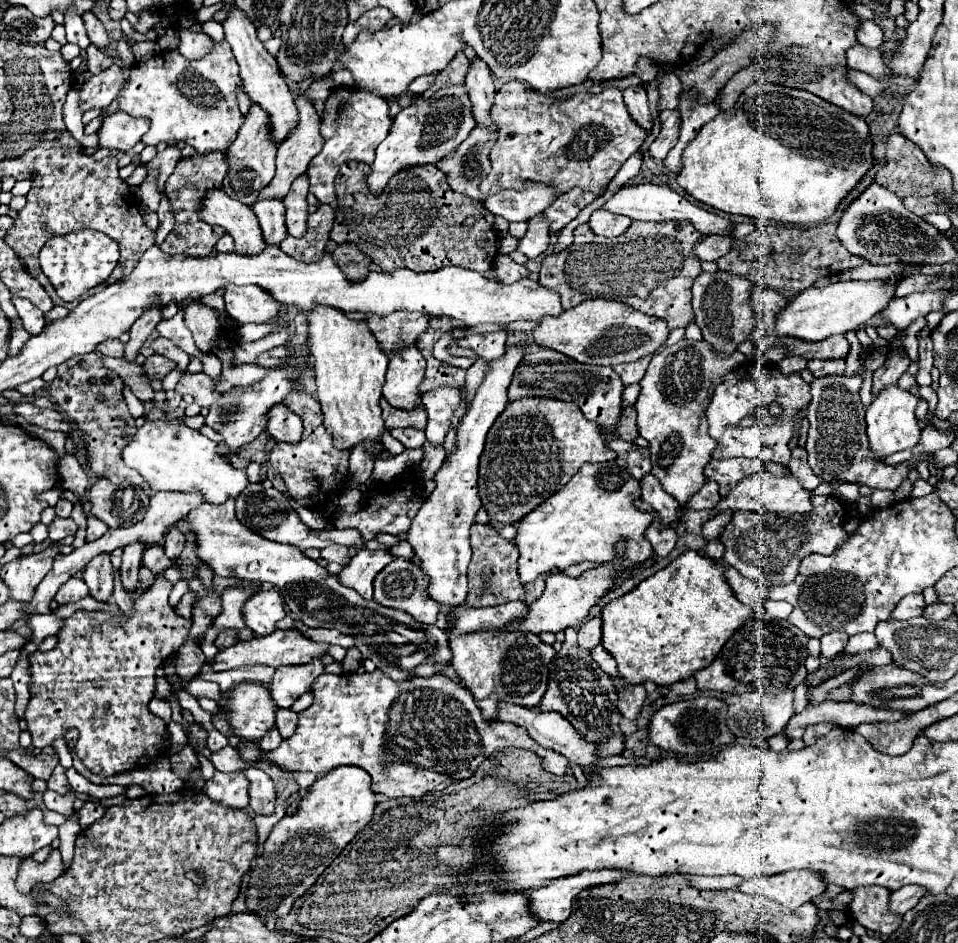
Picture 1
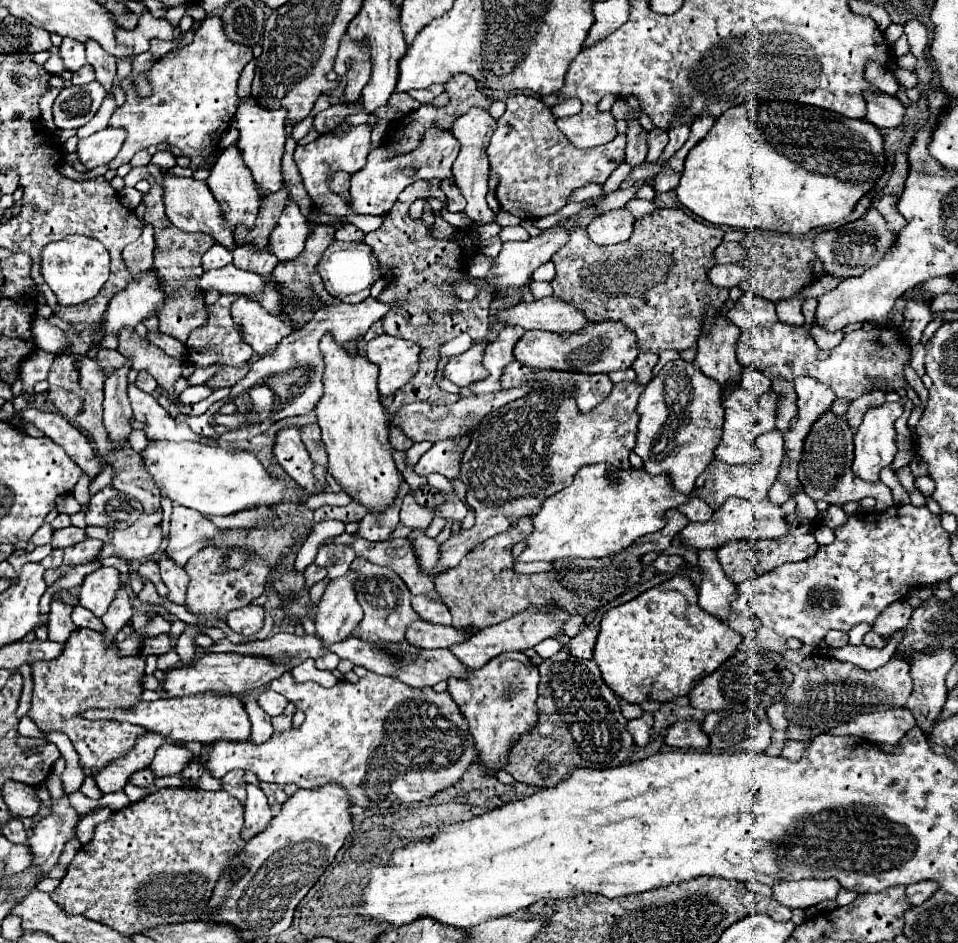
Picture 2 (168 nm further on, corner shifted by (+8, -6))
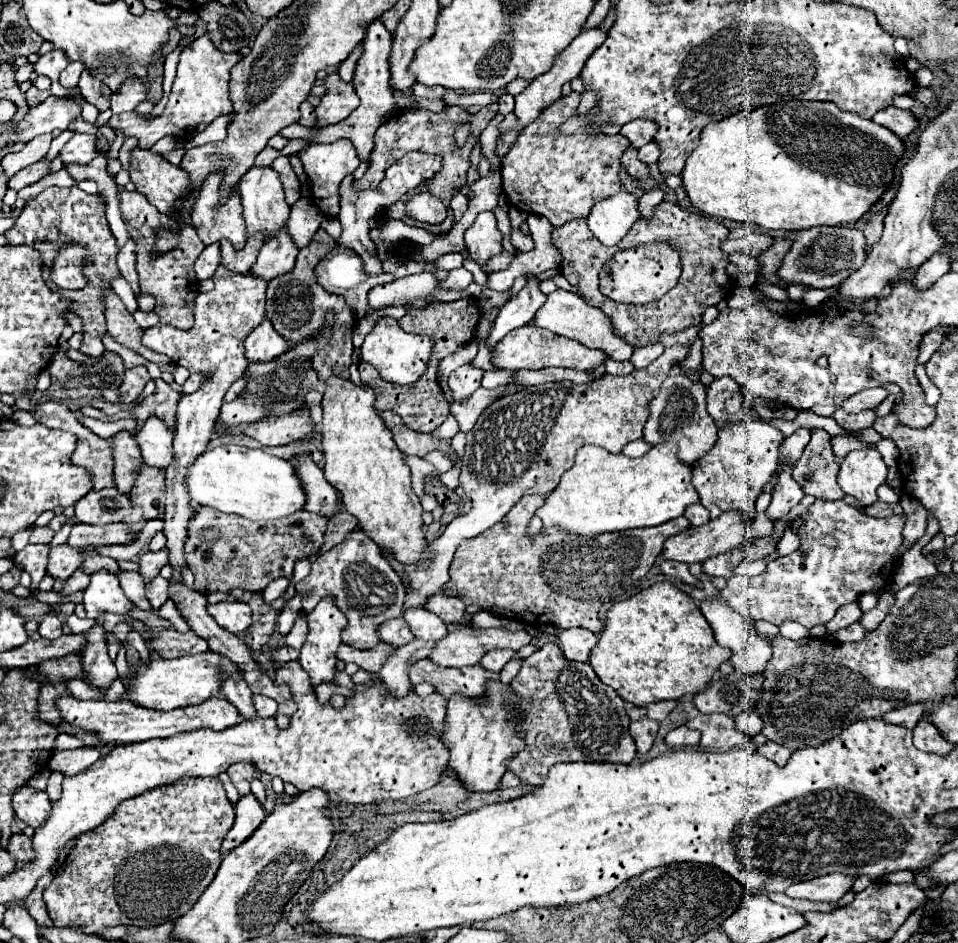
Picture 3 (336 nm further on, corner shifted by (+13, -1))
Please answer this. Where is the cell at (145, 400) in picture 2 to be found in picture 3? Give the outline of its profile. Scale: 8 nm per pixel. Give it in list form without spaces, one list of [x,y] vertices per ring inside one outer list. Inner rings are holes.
[[[150,415],[142,429],[134,433],[136,443],[140,445],[144,463],[150,467],[166,469],[172,461],[172,441],[174,441],[174,429],[170,429],[162,419],[156,415]]]

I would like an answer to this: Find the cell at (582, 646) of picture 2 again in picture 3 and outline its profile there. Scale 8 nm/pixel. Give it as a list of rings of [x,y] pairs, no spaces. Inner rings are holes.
[[[572,627],[568,631],[562,631],[558,637],[566,659],[570,661],[588,661],[590,651],[598,643],[598,635],[582,627]]]

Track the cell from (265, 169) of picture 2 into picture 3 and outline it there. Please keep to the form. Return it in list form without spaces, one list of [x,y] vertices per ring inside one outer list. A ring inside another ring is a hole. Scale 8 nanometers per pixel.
[[[252,167],[242,179],[240,179],[240,195],[244,205],[244,219],[246,219],[246,231],[248,235],[254,231],[264,233],[264,237],[272,237],[276,229],[280,229],[290,215],[290,207],[284,201],[284,189],[280,181],[280,173],[272,167]]]

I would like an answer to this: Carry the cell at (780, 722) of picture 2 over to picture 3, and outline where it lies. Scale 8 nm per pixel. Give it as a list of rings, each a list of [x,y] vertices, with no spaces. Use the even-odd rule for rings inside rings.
[[[752,709],[752,711],[744,713],[744,715],[740,715],[740,717],[736,719],[736,725],[740,725],[740,729],[742,729],[748,737],[756,737],[756,735],[762,731],[762,727],[764,727],[762,715],[760,715],[758,709]]]

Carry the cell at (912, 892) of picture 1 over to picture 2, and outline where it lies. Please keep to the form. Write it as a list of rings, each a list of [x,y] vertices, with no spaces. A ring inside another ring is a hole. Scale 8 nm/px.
[[[917,882],[913,886],[907,886],[907,898],[913,906],[919,906],[925,900],[929,900],[937,890],[939,890],[937,882]]]

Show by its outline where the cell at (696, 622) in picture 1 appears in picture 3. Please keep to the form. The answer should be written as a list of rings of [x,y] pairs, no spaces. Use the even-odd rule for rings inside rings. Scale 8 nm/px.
[[[662,581],[632,595],[630,599],[614,603],[606,611],[604,631],[600,633],[600,639],[592,649],[588,663],[592,665],[600,681],[612,687],[624,701],[646,707],[654,701],[680,699],[682,695],[694,695],[698,691],[704,691],[712,675],[718,671],[720,663],[728,661],[730,655],[730,649],[720,647],[716,643],[714,633],[704,615],[700,613],[698,605],[694,603],[694,599],[682,593],[674,583]]]

